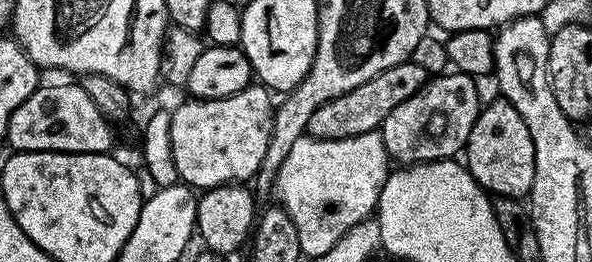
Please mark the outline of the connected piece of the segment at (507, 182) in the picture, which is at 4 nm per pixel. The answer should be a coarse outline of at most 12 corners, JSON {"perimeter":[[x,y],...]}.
{"perimeter":[[496,97],[470,129],[467,169],[485,192],[520,199],[534,141]]}

